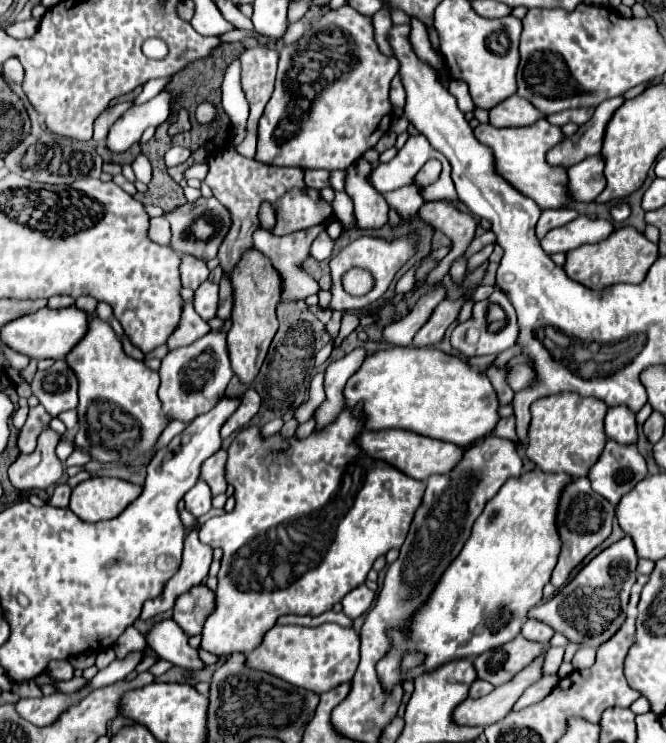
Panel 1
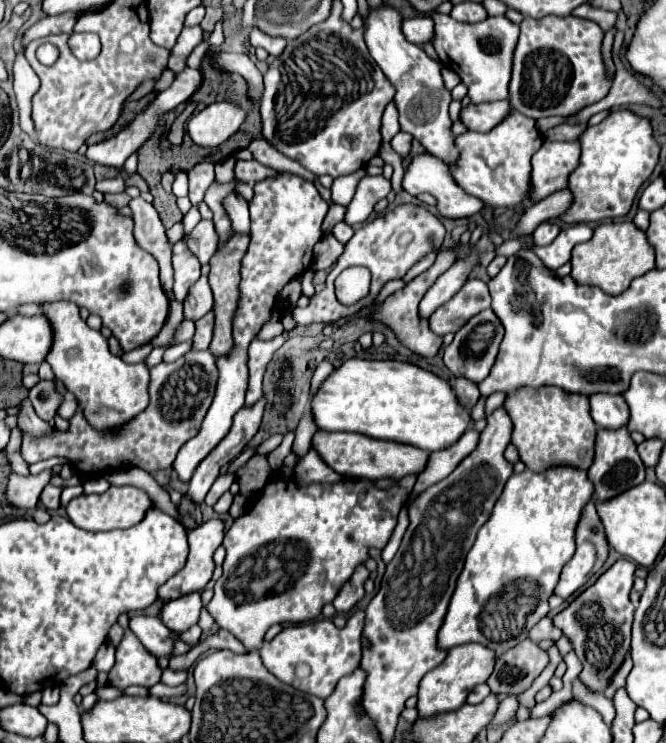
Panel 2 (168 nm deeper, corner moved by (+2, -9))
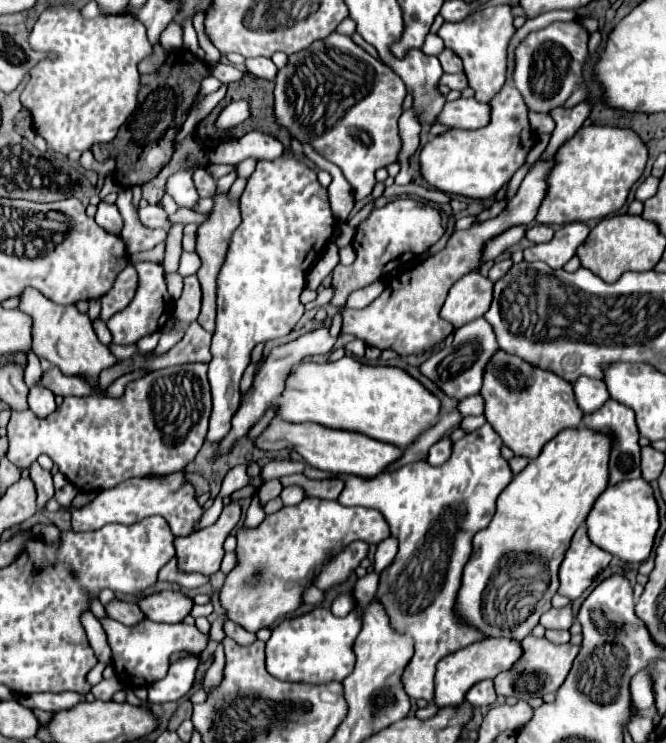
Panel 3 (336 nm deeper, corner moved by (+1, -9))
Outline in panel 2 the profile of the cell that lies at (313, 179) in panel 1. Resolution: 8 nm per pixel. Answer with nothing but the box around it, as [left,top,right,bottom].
[235,161,277,183]

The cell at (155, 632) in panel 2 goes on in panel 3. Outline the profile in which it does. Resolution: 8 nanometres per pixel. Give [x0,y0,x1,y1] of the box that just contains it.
[106,601,146,627]

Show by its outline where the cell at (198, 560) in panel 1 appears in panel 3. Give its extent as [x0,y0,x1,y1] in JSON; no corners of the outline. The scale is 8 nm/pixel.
[176,503,240,575]

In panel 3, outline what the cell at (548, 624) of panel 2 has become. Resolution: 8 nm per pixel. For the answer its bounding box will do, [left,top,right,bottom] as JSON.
[540,605,574,629]

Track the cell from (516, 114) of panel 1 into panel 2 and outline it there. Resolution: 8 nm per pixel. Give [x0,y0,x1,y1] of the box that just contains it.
[461,101,511,131]

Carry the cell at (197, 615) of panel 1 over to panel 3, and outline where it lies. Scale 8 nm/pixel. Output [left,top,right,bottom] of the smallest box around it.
[138,591,194,623]

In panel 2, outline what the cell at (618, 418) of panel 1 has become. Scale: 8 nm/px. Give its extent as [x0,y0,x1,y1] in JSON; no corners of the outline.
[589,393,629,429]

